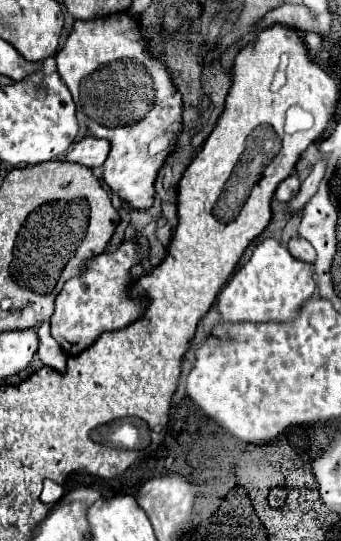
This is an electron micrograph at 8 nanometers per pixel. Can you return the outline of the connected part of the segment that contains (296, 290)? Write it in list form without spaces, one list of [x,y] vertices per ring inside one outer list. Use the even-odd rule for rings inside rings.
[[[266,238],[254,248],[252,258],[228,280],[216,300],[216,310],[224,324],[288,322],[300,314],[300,308],[308,298],[312,298],[314,290],[316,282],[312,278],[312,264],[294,258],[274,238]]]

